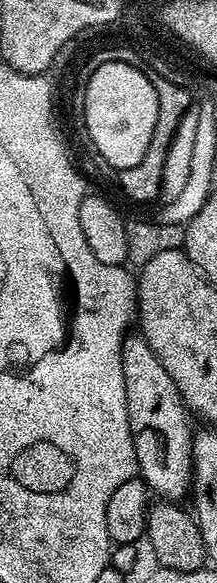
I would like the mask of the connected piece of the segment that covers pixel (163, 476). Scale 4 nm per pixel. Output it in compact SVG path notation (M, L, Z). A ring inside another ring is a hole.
M126 336L121 342L121 362L127 395L127 423L133 436L138 474L158 498L180 502L180 497L190 496L193 484L195 433L189 430L191 414L179 395L179 387L175 387L175 379L167 375L145 337Z

